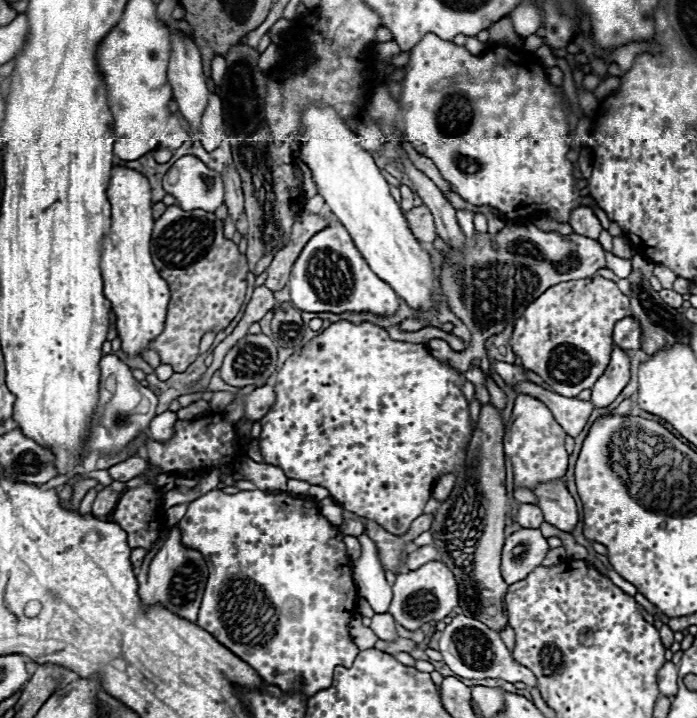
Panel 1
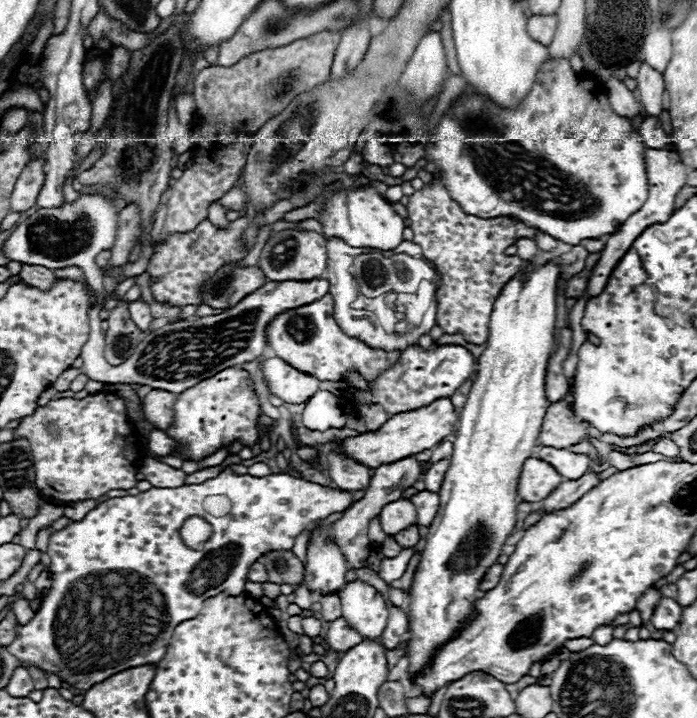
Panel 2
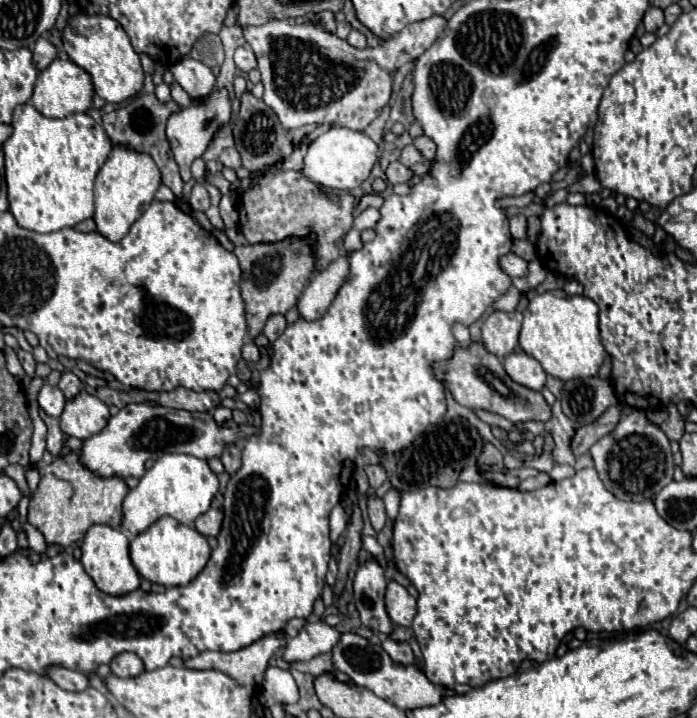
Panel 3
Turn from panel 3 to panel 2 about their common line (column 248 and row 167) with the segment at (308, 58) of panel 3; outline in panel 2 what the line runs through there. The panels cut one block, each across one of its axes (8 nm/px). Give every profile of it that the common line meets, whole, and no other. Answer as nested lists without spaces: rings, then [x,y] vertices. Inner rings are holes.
[[[46,154],[40,160],[30,160],[30,164],[22,170],[14,192],[10,196],[10,210],[18,210],[18,212],[26,212],[32,206],[36,206],[36,198],[44,186],[46,180]]]

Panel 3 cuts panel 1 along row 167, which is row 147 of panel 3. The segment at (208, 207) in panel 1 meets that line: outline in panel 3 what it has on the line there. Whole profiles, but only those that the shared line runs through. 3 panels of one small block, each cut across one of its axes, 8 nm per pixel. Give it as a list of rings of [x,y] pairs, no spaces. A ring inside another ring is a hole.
[[[214,90],[204,102],[192,100],[192,104],[188,108],[182,108],[180,112],[172,114],[172,118],[168,118],[166,134],[168,134],[168,138],[178,142],[178,146],[174,148],[174,156],[176,156],[176,162],[180,166],[180,176],[184,182],[188,182],[192,178],[190,176],[190,164],[204,154],[214,132],[220,126],[224,126],[228,120],[230,120],[230,100],[228,100],[226,90]]]

